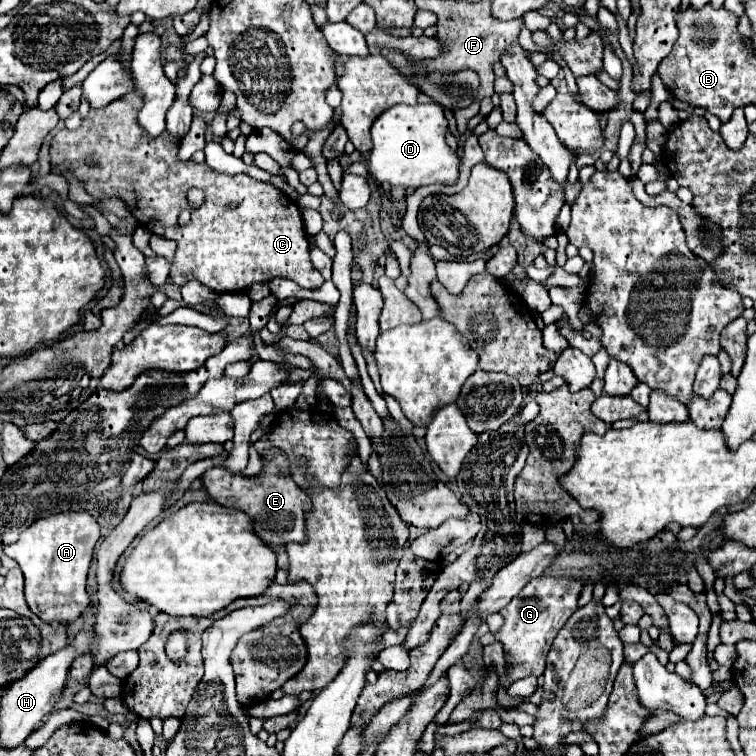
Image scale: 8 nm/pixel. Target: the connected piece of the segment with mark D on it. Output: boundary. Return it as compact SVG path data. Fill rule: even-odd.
M394 105L384 111L372 125L372 151L368 171L382 187L412 187L418 189L430 183L454 185L458 179L458 155L446 145L444 131L448 121L440 105Z

